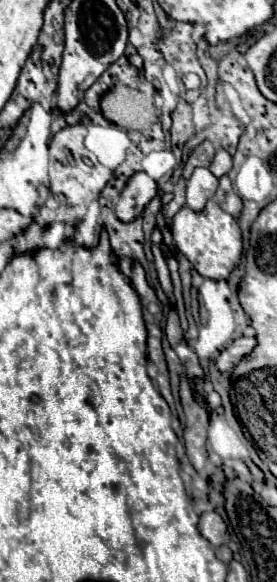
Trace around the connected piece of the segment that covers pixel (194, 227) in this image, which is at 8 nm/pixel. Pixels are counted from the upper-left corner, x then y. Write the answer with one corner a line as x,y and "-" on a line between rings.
208,201
200,213
182,207
172,221
172,237
178,251
192,263
192,267
206,279
228,279
242,257
242,233
238,221
222,211
214,201

